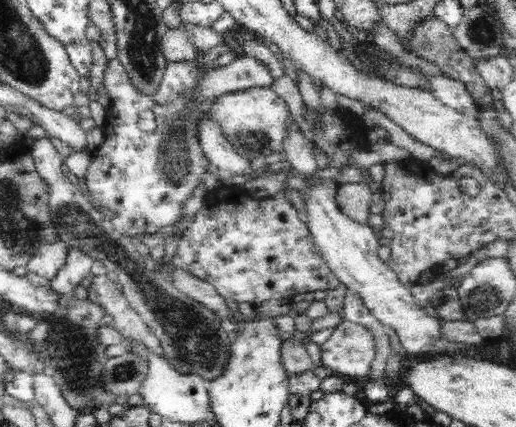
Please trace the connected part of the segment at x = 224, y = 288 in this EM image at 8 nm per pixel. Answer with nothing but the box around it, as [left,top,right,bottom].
[170,192,340,307]

